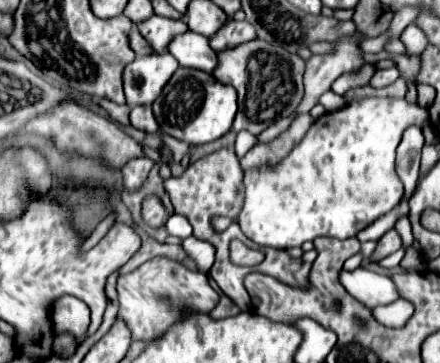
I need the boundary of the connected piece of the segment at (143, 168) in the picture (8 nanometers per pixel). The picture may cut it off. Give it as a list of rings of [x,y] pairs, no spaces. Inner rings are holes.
[[[138,157],[134,161],[128,161],[122,169],[122,175],[124,175],[124,187],[128,189],[136,189],[144,183],[144,179],[148,177],[150,169],[154,167],[154,161],[148,159],[148,157]]]

